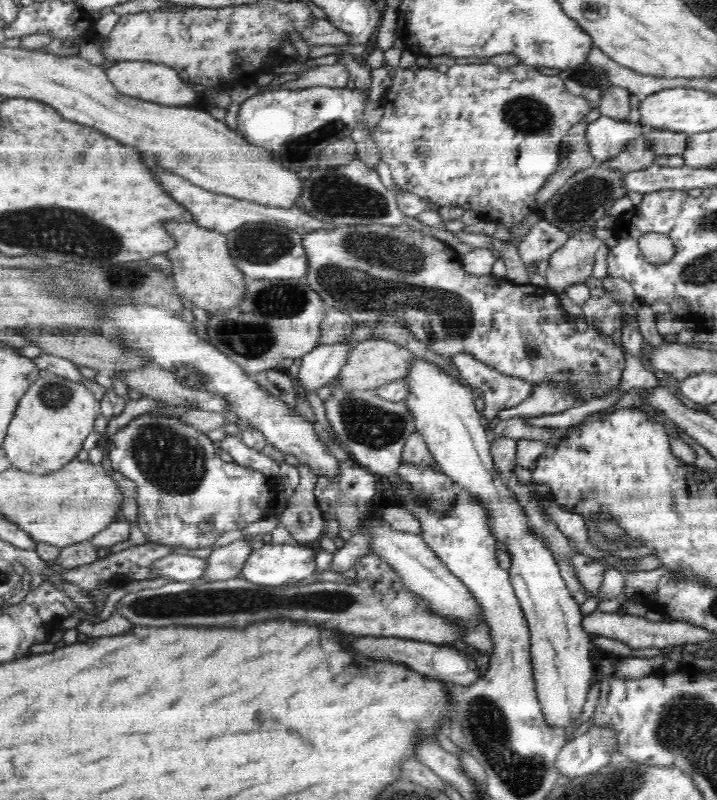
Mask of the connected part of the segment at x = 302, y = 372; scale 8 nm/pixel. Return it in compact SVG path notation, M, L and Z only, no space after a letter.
M355 342L347 344L322 344L317 346L312 352L304 354L300 358L299 380L296 381L297 389L311 391L326 386L328 382L338 377L348 352L352 351Z

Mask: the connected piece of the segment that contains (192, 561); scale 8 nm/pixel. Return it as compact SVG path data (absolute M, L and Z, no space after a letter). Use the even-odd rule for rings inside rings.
M173 552L169 556L162 557L162 560L158 560L158 562L154 561L152 570L156 570L160 576L166 576L174 581L194 581L204 576L206 553L199 558Z

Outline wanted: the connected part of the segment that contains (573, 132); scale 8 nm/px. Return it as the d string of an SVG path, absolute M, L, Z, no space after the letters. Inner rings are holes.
M580 121L571 126L565 139L569 143L568 152L565 157L561 157L554 174L546 180L542 190L536 194L536 207L548 202L577 171L596 163L596 159L589 152L585 137L588 125L588 122Z

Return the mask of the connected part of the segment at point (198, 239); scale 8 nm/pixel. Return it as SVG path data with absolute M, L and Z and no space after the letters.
M166 219L161 222L161 226L175 242L172 250L165 254L173 264L173 280L177 294L189 300L194 308L203 309L208 314L228 311L238 306L246 292L246 277L237 270L230 256L226 235L187 220Z

